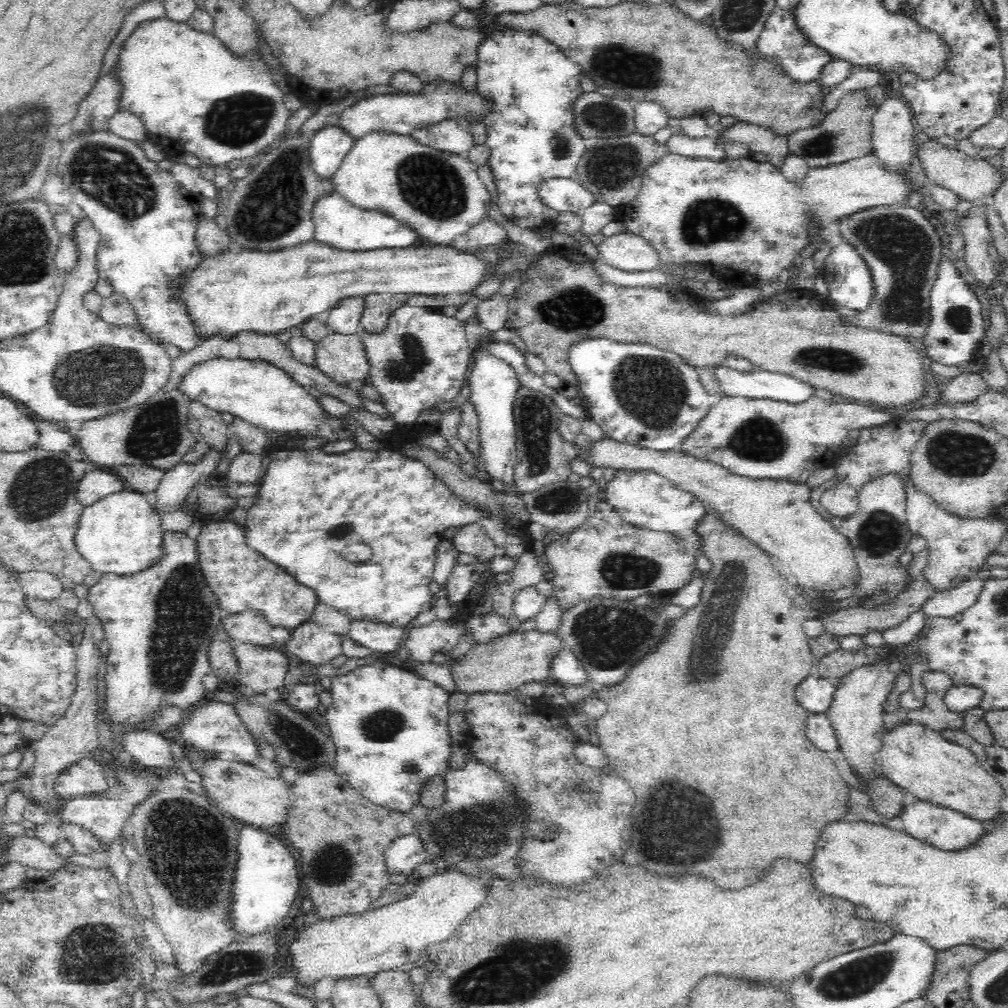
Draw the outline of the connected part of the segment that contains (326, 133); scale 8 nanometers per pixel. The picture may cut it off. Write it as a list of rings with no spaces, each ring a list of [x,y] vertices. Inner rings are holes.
[[[327,125],[312,133],[307,148],[311,171],[320,180],[331,179],[339,169],[344,155],[350,150],[354,138],[337,126]]]

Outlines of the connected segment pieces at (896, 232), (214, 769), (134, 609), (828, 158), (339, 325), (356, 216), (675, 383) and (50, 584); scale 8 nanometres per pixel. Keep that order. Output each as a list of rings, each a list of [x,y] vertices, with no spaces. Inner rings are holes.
[[[892,203],[891,205],[868,208],[862,210],[862,212],[856,212],[852,216],[846,216],[840,221],[838,230],[840,230],[840,235],[850,241],[858,249],[858,253],[866,259],[866,263],[872,271],[874,285],[876,285],[876,296],[874,296],[870,308],[862,312],[855,311],[851,314],[841,311],[843,322],[848,322],[848,325],[854,327],[879,331],[888,335],[913,336],[921,339],[924,330],[926,330],[926,324],[928,324],[929,298],[927,296],[931,284],[937,277],[941,256],[947,252],[934,226],[918,209],[907,204]]]
[[[214,758],[206,760],[200,770],[201,785],[210,801],[227,816],[238,818],[242,824],[270,830],[274,824],[287,822],[292,806],[291,787],[282,778],[271,778],[254,765]]]
[[[165,532],[163,538],[165,558],[159,564],[128,576],[104,573],[90,586],[87,596],[94,614],[102,619],[104,639],[110,646],[104,674],[105,714],[113,726],[128,731],[153,729],[156,714],[168,706],[188,713],[208,698],[208,691],[202,685],[204,676],[211,671],[208,650],[224,616],[213,589],[204,579],[197,542],[180,532]]]
[[[882,86],[852,90],[839,100],[838,106],[826,115],[822,124],[814,128],[790,131],[787,135],[789,151],[796,153],[808,163],[808,166],[838,164],[871,154],[871,123],[878,108],[886,100]]]
[[[350,297],[339,300],[326,314],[326,322],[332,333],[361,333],[360,318],[366,308],[364,297]]]
[[[337,191],[330,194],[321,193],[316,204],[314,204],[312,220],[315,226],[314,239],[342,250],[400,249],[421,242],[418,231],[412,225],[408,225],[406,221],[400,221],[388,213],[378,211],[378,209],[360,208],[358,205],[347,201]]]
[[[599,337],[586,339],[570,348],[570,365],[576,373],[579,396],[586,416],[600,426],[604,434],[614,440],[657,451],[680,449],[684,439],[696,430],[698,423],[708,414],[708,393],[698,379],[696,367],[686,364],[681,356],[658,350],[649,344],[624,344]]]
[[[44,571],[22,572],[17,579],[27,599],[52,602],[65,590],[60,579]]]

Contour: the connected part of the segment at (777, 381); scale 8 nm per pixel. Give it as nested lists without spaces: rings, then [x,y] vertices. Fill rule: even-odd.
[[[724,366],[714,369],[721,389],[726,396],[766,397],[798,404],[816,396],[816,387],[792,375],[756,369],[740,372]]]

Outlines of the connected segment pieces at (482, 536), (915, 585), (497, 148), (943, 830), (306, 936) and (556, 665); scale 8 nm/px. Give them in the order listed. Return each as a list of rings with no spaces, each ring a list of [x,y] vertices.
[[[477,523],[461,524],[460,529],[451,540],[451,544],[459,553],[472,555],[478,560],[478,563],[486,564],[486,568],[492,559],[498,556],[496,544]]]
[[[923,572],[912,581],[906,591],[900,592],[892,603],[884,604],[880,608],[862,608],[847,607],[846,609],[838,609],[832,614],[819,615],[816,618],[820,620],[820,624],[824,626],[824,632],[835,637],[841,637],[851,634],[861,635],[868,629],[886,631],[888,628],[898,626],[903,620],[906,620],[912,612],[922,611],[922,606],[926,605],[937,593],[924,576]]]
[[[504,30],[486,38],[485,44],[479,47],[476,92],[483,102],[490,105],[484,114],[483,123],[488,136],[485,145],[490,149],[487,165],[496,183],[498,206],[518,228],[534,228],[538,231],[554,228],[559,212],[542,203],[539,187],[553,178],[576,178],[577,164],[586,150],[587,141],[578,131],[575,124],[577,116],[573,112],[576,100],[584,94],[580,87],[582,71],[576,63],[562,55],[556,46],[531,32]]]
[[[918,800],[912,806],[908,806],[899,818],[904,820],[904,829],[918,840],[926,841],[939,849],[961,849],[966,844],[972,844],[978,835],[984,832],[981,821],[974,820],[965,814],[950,808],[943,808],[932,804],[930,801]]]
[[[453,868],[436,873],[430,877],[422,878],[412,896],[394,904],[388,904],[378,910],[370,910],[364,914],[340,916],[322,920],[315,918],[312,924],[308,924],[302,932],[297,932],[294,942],[288,948],[288,954],[292,958],[294,967],[298,969],[298,981],[315,985],[325,977],[336,980],[340,977],[359,977],[364,975],[373,979],[378,973],[392,969],[400,969],[408,962],[421,964],[425,958],[426,948],[433,942],[444,940],[450,936],[453,930],[465,920],[483,900],[487,893],[487,882],[494,876],[488,872],[482,878],[467,878],[459,874]]]
[[[565,645],[552,662],[551,673],[561,688],[580,687],[588,680],[588,673],[581,666],[578,657]]]

